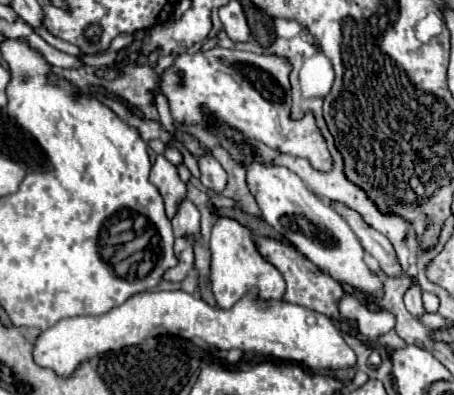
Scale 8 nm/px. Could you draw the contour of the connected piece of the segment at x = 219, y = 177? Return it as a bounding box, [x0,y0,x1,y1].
[198,156,228,194]

